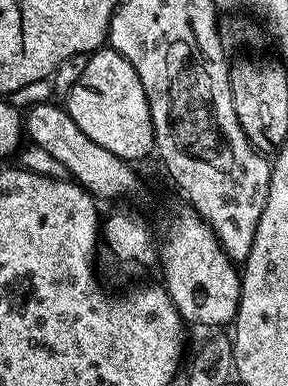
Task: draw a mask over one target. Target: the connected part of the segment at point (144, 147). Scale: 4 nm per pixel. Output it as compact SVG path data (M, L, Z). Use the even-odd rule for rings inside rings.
M100 48L90 55L81 78L65 95L65 109L93 144L101 144L101 148L129 164L135 164L138 158L154 151L155 133L145 88L141 88L141 80L133 64L129 64L129 60L116 50Z

